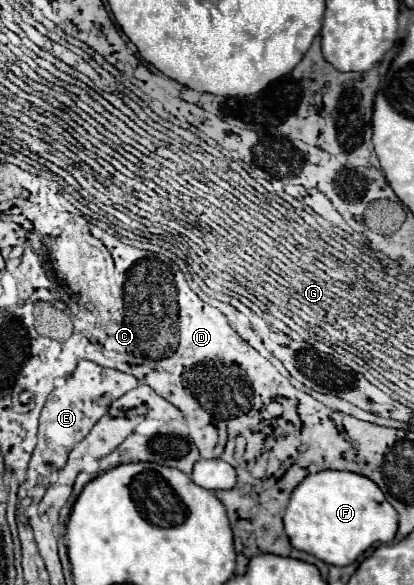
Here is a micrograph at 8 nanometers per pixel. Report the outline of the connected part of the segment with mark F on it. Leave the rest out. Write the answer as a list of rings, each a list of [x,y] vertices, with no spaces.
[[[323,470],[303,478],[285,510],[285,532],[297,550],[333,566],[355,562],[377,542],[391,542],[397,532],[397,512],[373,480],[355,472]]]

